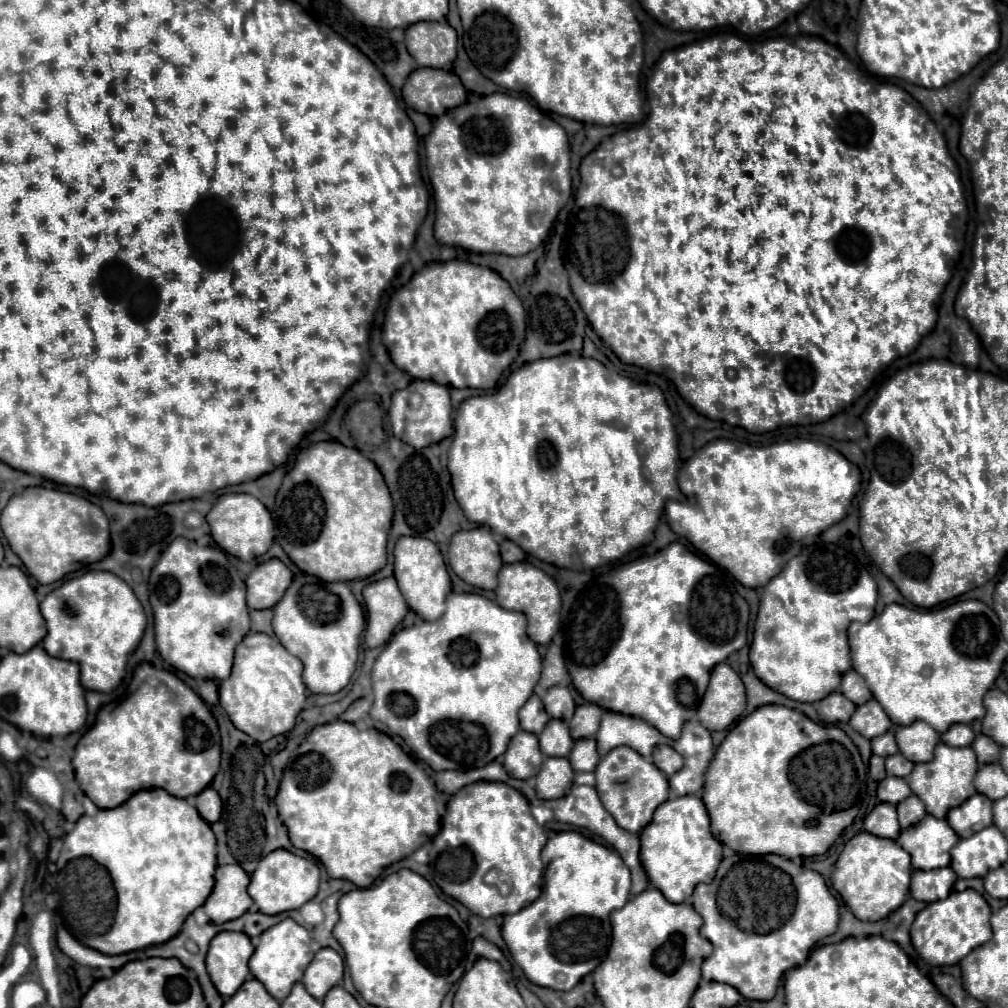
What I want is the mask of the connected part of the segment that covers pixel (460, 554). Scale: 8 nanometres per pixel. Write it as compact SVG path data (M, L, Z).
M475 527L469 531L457 531L451 537L449 547L449 563L457 577L461 577L465 583L479 587L479 589L495 589L497 587L497 573L503 565L499 555L499 543L495 541L489 527Z

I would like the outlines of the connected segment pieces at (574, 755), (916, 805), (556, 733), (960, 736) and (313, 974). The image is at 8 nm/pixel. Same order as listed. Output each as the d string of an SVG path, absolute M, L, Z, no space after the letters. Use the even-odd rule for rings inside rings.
M577 739L575 747L569 755L571 767L575 769L575 773L581 771L595 771L597 763L599 763L599 753L597 753L597 743L595 739Z
M911 795L903 803L897 805L897 813L899 813L901 829L907 829L909 825L915 825L915 823L919 823L925 817L925 807L923 807L919 797Z
M551 719L539 735L539 745L547 757L567 757L573 747L569 725L561 719Z
M957 723L957 725L951 725L951 727L941 735L941 741L947 743L947 745L951 745L951 747L965 747L965 745L969 745L969 743L973 741L973 737L975 737L975 733L973 733L971 725L961 725L961 723Z
M319 949L303 975L303 985L315 999L323 999L331 987L343 981L343 971L343 957L335 949Z

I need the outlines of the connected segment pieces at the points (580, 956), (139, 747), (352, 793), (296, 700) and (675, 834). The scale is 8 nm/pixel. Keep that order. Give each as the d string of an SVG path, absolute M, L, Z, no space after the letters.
M577 831L555 833L543 847L541 859L551 859L551 863L545 869L543 893L535 903L527 905L519 913L505 915L503 939L515 963L523 969L525 977L531 983L555 991L569 991L607 957L607 947L611 943L609 913L627 903L631 877L627 865L615 851L587 839Z
M139 663L133 671L133 679L129 685L129 695L123 701L107 703L99 709L95 725L85 733L73 755L73 767L77 781L85 795L101 809L113 809L127 801L135 791L139 789L151 789L161 787L169 791L175 797L189 797L203 791L219 771L221 761L221 745L219 739L215 739L215 733L211 733L211 745L203 751L193 751L187 747L185 741L185 729L183 721L187 718L195 718L203 723L210 732L218 732L218 725L211 711L203 700L193 693L181 679L177 679L173 673L155 669L151 663Z
M337 719L333 723L325 723L325 725L315 727L307 735L307 739L297 747L295 761L287 767L287 771L285 771L283 779L281 779L281 787L279 787L279 793L275 797L275 805L279 809L279 817L283 819L287 831L289 831L291 843L295 847L315 855L325 865L329 877L333 877L333 879L347 879L347 881L355 883L357 887L369 887L387 865L403 859L403 857L409 857L411 853L415 853L421 845L425 845L427 841L431 841L439 833L449 799L449 795L437 790L435 783L425 773L421 764L413 759L411 755L407 755L389 735L385 735L385 733L381 733L377 729L357 729L353 723Z
M249 633L235 649L233 671L219 685L221 707L237 729L255 741L267 741L295 727L295 719L305 703L305 685L301 681L303 663L291 655L277 637Z
M695 795L667 799L655 809L653 821L640 833L640 854L649 881L671 903L691 897L697 883L711 883L723 857L721 843L709 831L709 815Z

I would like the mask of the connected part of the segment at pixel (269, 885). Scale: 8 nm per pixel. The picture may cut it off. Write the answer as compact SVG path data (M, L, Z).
M279 849L279 851L271 851L271 855L265 855L259 861L257 869L251 873L249 895L261 913L277 915L283 911L299 909L303 903L311 901L317 895L317 889L319 889L319 867L309 859Z

